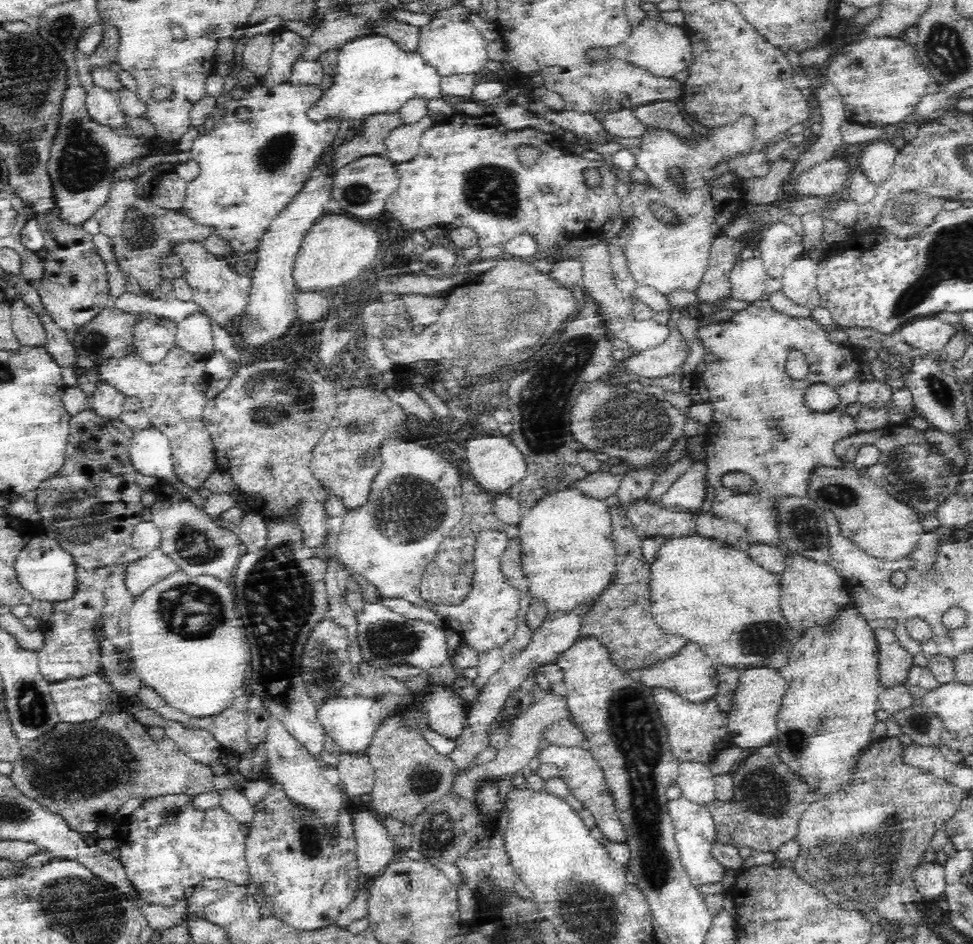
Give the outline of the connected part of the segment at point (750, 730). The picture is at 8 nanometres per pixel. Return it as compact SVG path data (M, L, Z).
M766 666L747 668L741 671L735 691L733 706L727 713L727 729L732 744L747 751L775 744L780 737L778 714L787 690L787 681L778 668Z

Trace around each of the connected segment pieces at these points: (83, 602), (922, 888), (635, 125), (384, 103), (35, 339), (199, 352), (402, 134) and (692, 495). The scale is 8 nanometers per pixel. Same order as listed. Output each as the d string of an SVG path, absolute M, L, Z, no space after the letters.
M76 581L74 596L68 600L52 603L49 615L46 620L40 623L39 629L42 632L41 649L38 650L37 659L39 673L49 682L62 682L62 680L78 680L84 676L98 674L103 668L102 664L102 643L104 643L105 625L104 608L108 603L104 591L97 590L91 584L86 586L84 582Z
M922 861L914 871L913 879L916 890L923 896L923 900L939 900L948 884L946 869L940 862Z
M629 106L618 110L608 110L601 120L603 132L618 138L638 138L647 127L632 113Z
M376 33L349 42L339 50L334 84L326 91L320 105L312 108L308 116L312 121L323 117L342 116L360 120L364 114L393 114L412 98L426 101L441 98L440 76L422 55L400 48L388 35Z
M16 299L11 302L11 321L13 333L16 335L19 345L22 347L45 347L47 336L41 322L36 318L32 309Z
M196 314L175 323L175 345L196 357L207 357L214 349L214 335L209 322L209 317Z
M425 117L411 126L397 127L387 136L386 153L382 157L394 164L415 159L423 131L434 124L430 118Z
M692 461L690 466L658 498L662 506L692 511L701 508L706 496L707 462Z

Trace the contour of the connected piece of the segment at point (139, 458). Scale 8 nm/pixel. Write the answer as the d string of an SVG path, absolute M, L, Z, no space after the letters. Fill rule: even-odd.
M150 425L133 431L130 458L137 472L174 482L178 490L190 492L172 468L170 439L162 430Z

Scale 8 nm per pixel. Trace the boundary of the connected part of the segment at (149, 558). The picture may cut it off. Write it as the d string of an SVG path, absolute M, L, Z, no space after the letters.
M158 545L147 553L147 556L128 563L126 578L128 589L138 596L145 592L146 588L150 588L180 568L177 562L174 562Z

